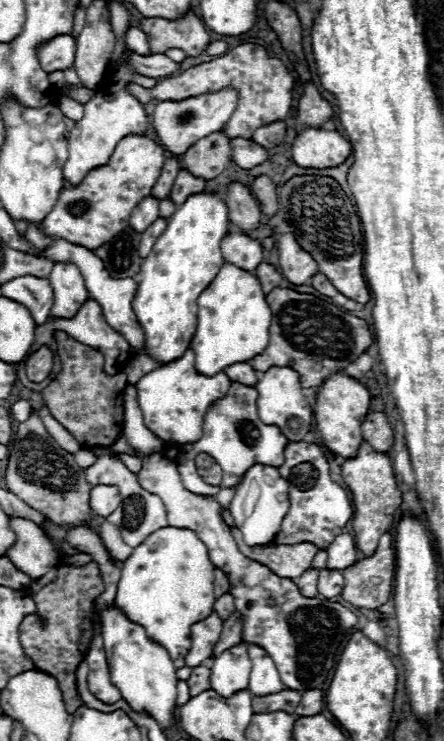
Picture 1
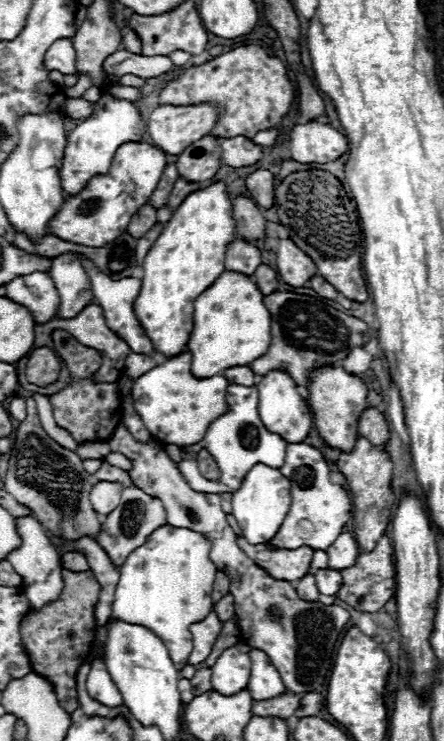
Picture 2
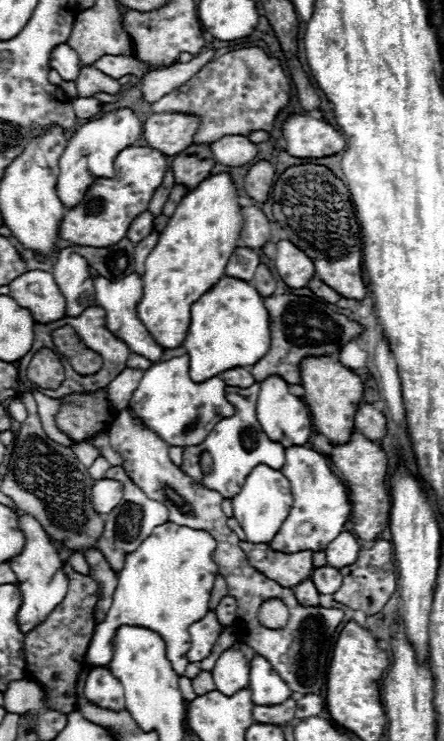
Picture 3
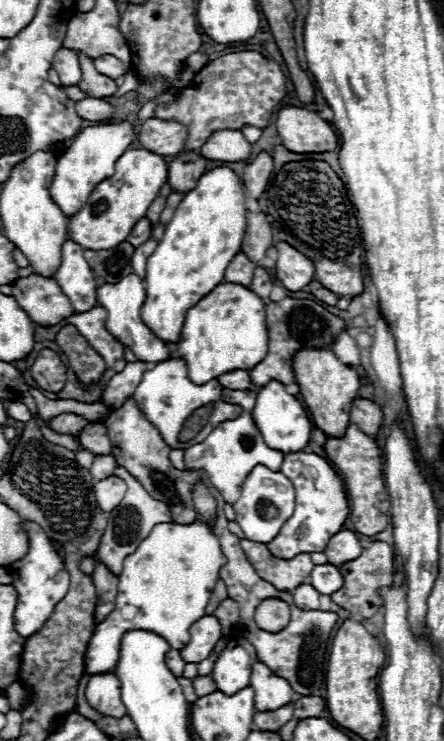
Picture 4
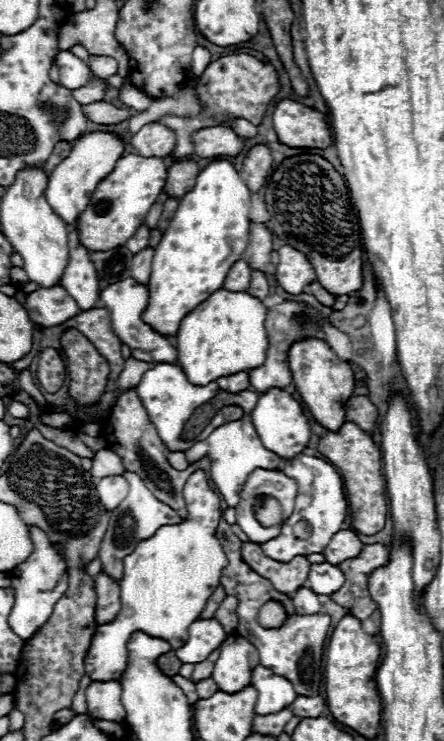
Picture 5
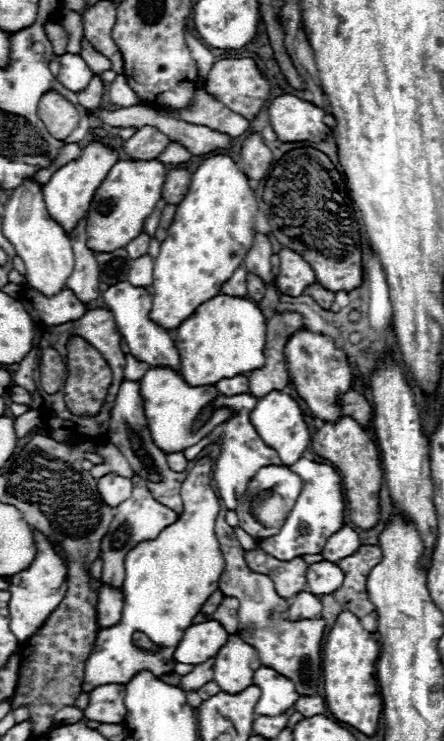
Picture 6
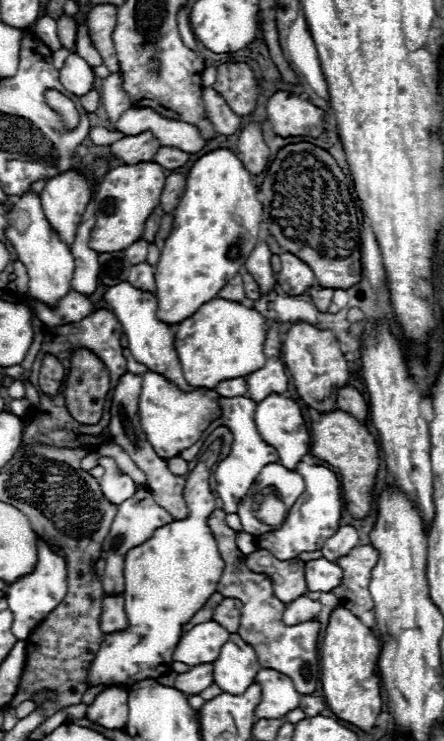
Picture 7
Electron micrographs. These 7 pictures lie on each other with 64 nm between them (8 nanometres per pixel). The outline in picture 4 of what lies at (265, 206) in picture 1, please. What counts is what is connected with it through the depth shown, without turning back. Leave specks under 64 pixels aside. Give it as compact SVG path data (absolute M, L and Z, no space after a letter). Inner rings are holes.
M260 152L256 158L252 158L246 164L242 180L244 180L244 186L246 186L246 194L250 198L262 196L262 192L268 186L270 176L272 176L272 170L274 170L274 162L272 162L268 152Z

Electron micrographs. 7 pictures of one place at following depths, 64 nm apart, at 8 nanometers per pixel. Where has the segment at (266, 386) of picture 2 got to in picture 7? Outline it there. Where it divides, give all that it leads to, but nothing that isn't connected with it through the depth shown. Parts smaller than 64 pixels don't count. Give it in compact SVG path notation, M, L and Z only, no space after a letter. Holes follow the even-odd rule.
M270 394L262 402L256 404L254 422L256 422L258 434L262 436L262 440L278 450L280 464L286 466L288 470L294 470L298 466L298 462L302 460L302 456L310 448L310 432L306 428L306 422L304 422L300 406L294 400L290 400L290 398L284 398L280 394Z

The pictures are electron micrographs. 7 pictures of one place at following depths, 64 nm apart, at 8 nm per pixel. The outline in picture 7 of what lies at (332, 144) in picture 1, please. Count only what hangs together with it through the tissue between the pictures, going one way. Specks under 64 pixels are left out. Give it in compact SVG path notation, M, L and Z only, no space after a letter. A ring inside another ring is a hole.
M278 90L268 98L266 114L278 136L320 136L324 112L310 100L302 100L292 92Z

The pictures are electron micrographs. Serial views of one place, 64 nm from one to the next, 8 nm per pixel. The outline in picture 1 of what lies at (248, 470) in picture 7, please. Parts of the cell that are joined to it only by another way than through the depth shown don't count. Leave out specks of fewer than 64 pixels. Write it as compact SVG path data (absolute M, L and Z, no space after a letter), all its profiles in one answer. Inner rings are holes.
M232 382L228 394L208 410L206 420L204 420L202 438L198 442L180 446L176 466L178 466L180 478L182 478L182 484L186 486L186 490L190 490L194 494L204 494L204 496L216 496L222 488L236 488L238 482L242 480L242 474L246 474L246 470L250 466L254 466L254 462L262 462L264 466L282 466L288 438L278 430L278 426L268 426L260 420L258 410L256 410L256 400L258 400L258 392L254 386L244 386L244 384ZM200 452L210 454L220 464L220 468L224 472L220 486L206 484L200 478L196 464L194 464L194 458Z

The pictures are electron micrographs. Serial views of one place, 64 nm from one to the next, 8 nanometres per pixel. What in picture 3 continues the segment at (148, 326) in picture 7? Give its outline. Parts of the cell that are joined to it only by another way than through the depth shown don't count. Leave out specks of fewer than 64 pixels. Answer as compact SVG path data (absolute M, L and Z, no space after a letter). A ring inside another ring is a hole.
M130 274L118 282L110 282L102 276L94 278L94 290L96 290L96 304L102 306L106 310L106 328L116 336L120 338L134 354L140 354L144 358L148 358L150 362L158 362L164 354L164 348L150 336L150 332L146 330L146 326L140 322L138 318L138 312L136 312L136 306L138 302L142 300L142 294L144 294L144 282L138 274Z

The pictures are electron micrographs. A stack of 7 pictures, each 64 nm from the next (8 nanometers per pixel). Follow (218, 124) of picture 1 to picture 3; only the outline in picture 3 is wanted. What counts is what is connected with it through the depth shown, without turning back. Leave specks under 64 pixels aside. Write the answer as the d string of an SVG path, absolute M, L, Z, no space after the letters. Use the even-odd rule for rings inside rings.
M152 114L144 124L142 124L142 136L146 140L146 146L160 150L166 156L176 156L186 146L192 144L192 136L198 130L198 118L196 116L186 116L186 114Z

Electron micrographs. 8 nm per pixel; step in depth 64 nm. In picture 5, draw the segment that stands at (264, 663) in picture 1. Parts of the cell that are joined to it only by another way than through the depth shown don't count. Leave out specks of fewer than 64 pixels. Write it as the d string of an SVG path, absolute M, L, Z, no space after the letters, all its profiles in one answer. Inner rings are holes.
M256 666L252 670L252 686L258 690L258 702L254 708L256 714L276 714L298 698L294 686L290 686L286 678L278 678L264 666Z

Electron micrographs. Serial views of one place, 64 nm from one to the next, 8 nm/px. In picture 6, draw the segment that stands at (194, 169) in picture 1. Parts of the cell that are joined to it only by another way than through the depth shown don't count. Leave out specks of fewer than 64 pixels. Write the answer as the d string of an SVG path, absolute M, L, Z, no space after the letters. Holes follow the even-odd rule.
M172 168L170 174L166 174L166 182L162 188L162 198L166 204L180 204L188 186L190 186L192 172L182 168Z

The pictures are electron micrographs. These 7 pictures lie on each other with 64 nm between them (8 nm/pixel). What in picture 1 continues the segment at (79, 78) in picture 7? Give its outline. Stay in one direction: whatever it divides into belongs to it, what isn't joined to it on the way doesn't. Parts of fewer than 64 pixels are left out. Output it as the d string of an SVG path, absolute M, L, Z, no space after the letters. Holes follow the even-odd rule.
M56 36L40 50L38 58L40 58L40 66L46 72L72 68L74 66L74 38L72 36Z

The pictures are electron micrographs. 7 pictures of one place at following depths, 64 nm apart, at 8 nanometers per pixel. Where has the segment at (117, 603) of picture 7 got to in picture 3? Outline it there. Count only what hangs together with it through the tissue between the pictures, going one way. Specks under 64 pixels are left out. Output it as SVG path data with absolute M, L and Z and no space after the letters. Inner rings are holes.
M90 548L84 552L88 564L90 564L90 576L100 584L98 588L98 606L94 608L94 618L96 622L102 622L112 606L112 598L114 598L114 590L116 590L116 582L118 582L118 574L110 568L110 564L106 562L106 558L96 550Z

